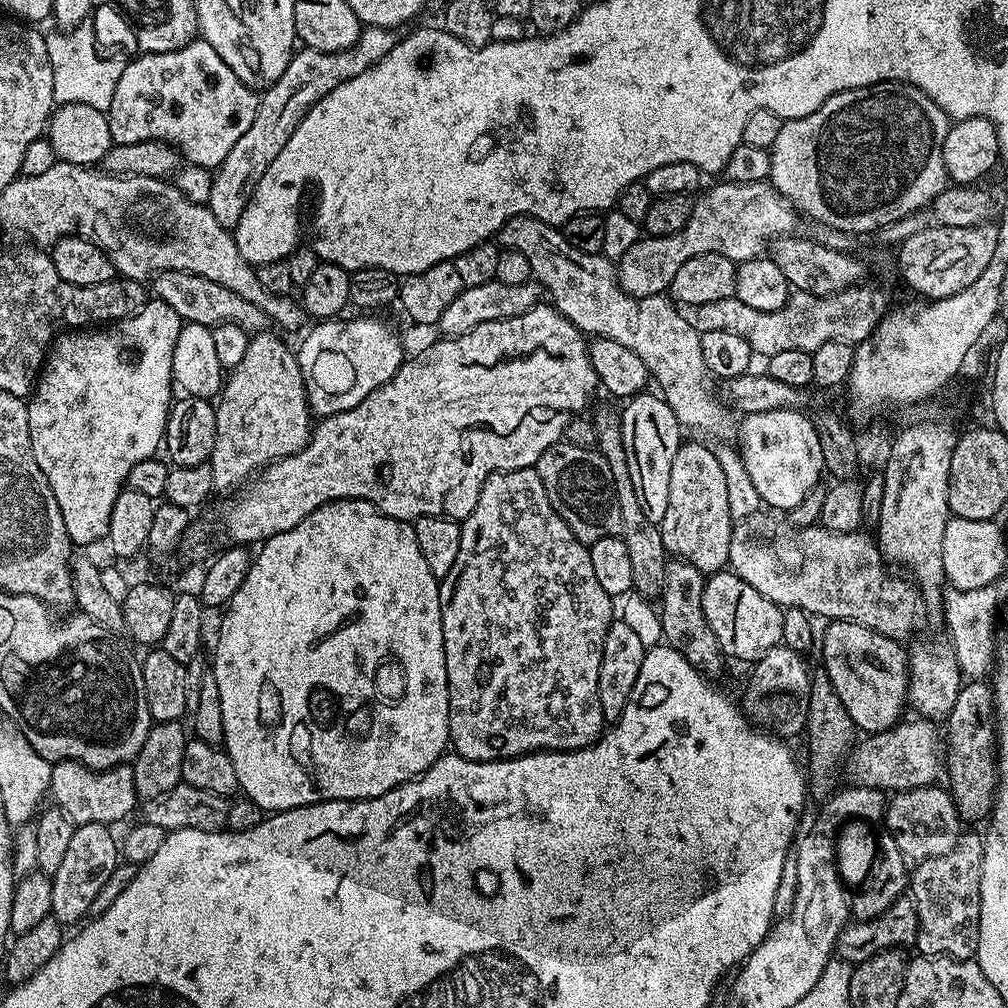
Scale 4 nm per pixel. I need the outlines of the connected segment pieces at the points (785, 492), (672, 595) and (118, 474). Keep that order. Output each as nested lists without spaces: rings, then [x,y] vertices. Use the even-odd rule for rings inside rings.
[[[783,408],[782,410],[770,410],[769,412],[749,412],[743,417],[744,421],[739,421],[738,424],[738,436],[740,432],[740,444],[738,443],[738,451],[742,459],[744,459],[744,465],[746,466],[746,474],[750,474],[750,482],[754,482],[754,490],[758,490],[761,501],[765,505],[768,504],[772,508],[781,508],[781,510],[787,510],[798,506],[798,502],[802,502],[810,490],[814,490],[814,486],[821,483],[822,477],[825,475],[824,463],[822,462],[822,442],[820,436],[816,433],[816,425],[811,419],[808,420],[804,417],[803,411],[794,408]]]
[[[669,559],[662,599],[658,604],[664,640],[669,648],[678,650],[690,666],[703,672],[705,677],[716,678],[724,668],[726,657],[721,652],[718,638],[710,628],[702,610],[702,594],[705,583],[705,573],[699,572],[690,562],[685,560]],[[664,600],[664,601],[663,601]]]
[[[159,302],[145,303],[133,316],[115,321],[114,326],[92,326],[87,330],[61,331],[53,339],[50,351],[46,356],[46,363],[38,376],[38,383],[34,388],[36,401],[30,404],[30,419],[32,422],[32,449],[34,458],[40,463],[42,474],[50,482],[50,490],[58,498],[58,510],[62,510],[62,518],[66,522],[66,534],[72,537],[73,545],[92,544],[96,536],[103,537],[110,530],[110,514],[114,510],[113,502],[118,494],[123,492],[128,483],[128,472],[138,466],[138,462],[153,459],[162,444],[162,426],[168,422],[170,399],[168,400],[168,384],[170,388],[170,361],[174,358],[174,346],[178,339],[176,333],[178,317],[174,306],[166,306]]]

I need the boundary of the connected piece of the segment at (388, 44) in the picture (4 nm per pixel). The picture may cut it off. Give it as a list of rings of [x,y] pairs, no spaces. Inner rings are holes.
[[[365,27],[358,42],[341,52],[319,52],[305,47],[293,51],[282,78],[259,93],[258,114],[254,114],[254,122],[250,122],[246,134],[234,142],[234,150],[230,150],[219,168],[215,169],[206,207],[214,218],[218,218],[221,226],[232,230],[239,225],[258,182],[262,182],[262,178],[272,169],[274,158],[282,154],[282,146],[290,142],[290,134],[294,134],[305,114],[318,101],[326,98],[330,90],[342,86],[342,82],[350,82],[350,78],[358,78],[362,70],[370,70],[370,66],[386,58],[386,54],[394,50],[397,39],[397,33],[391,28]]]

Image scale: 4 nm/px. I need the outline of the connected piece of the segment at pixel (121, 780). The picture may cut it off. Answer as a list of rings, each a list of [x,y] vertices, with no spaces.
[[[58,760],[52,764],[50,796],[55,807],[61,808],[73,824],[106,824],[116,826],[138,804],[134,790],[132,764],[120,764],[116,768],[88,768],[76,760]]]

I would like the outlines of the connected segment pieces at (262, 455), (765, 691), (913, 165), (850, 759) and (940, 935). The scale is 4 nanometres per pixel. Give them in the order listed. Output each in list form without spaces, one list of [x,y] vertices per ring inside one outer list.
[[[272,330],[257,332],[249,339],[242,362],[227,373],[215,409],[216,437],[210,463],[217,493],[231,493],[239,489],[275,460],[301,452],[312,438],[314,416],[308,406],[308,395],[302,370],[296,361],[296,352],[288,349]]]
[[[781,643],[751,665],[752,677],[742,699],[742,711],[753,724],[771,730],[781,738],[798,737],[805,731],[810,702],[810,664],[805,657]]]
[[[882,80],[879,84],[871,84],[865,88],[851,88],[845,92],[835,92],[825,104],[818,106],[814,114],[806,114],[797,120],[784,121],[782,130],[778,130],[778,139],[770,149],[772,153],[770,183],[792,203],[792,207],[801,217],[809,216],[810,219],[824,224],[825,229],[837,228],[840,232],[849,234],[857,234],[856,232],[876,234],[880,229],[887,228],[889,224],[919,213],[921,211],[919,208],[927,209],[932,200],[938,198],[938,194],[942,194],[944,188],[949,187],[946,162],[942,158],[942,146],[946,142],[949,127],[950,117],[925,92],[918,90],[913,84],[903,84],[897,80]]]
[[[927,718],[905,719],[897,722],[887,732],[877,732],[864,738],[851,749],[846,760],[846,772],[852,775],[851,783],[866,788],[878,788],[888,794],[910,791],[912,788],[935,785],[946,768],[946,740],[938,729],[937,721]]]
[[[961,835],[957,844],[948,854],[930,857],[915,865],[910,880],[910,898],[916,903],[916,913],[920,919],[914,945],[921,956],[951,956],[953,960],[970,960],[975,957],[978,946],[978,926],[980,925],[980,891],[982,890],[982,862],[984,861],[984,841],[979,835]]]

